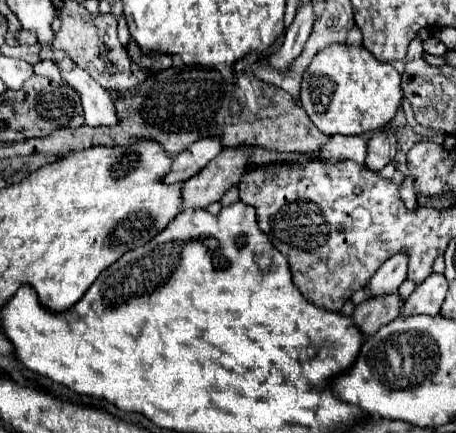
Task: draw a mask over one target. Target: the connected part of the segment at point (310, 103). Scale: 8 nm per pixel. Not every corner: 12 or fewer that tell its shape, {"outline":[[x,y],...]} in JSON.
{"outline":[[330,45],[300,105],[326,135],[386,127],[400,75],[356,45]]}

